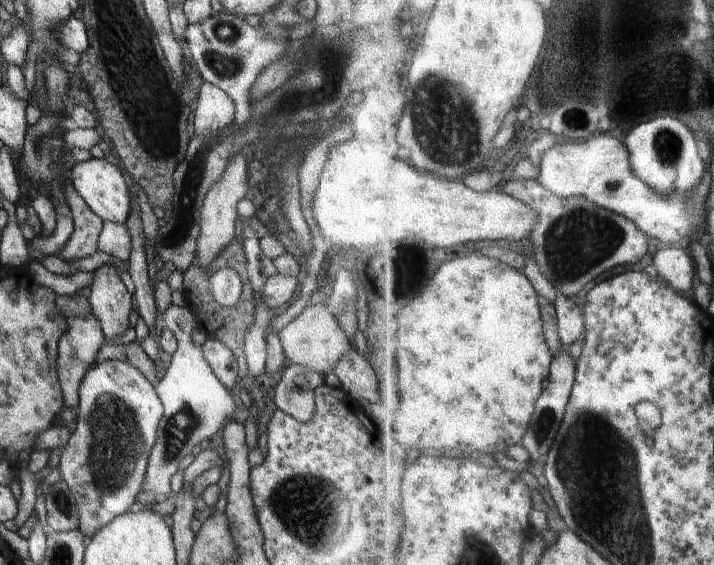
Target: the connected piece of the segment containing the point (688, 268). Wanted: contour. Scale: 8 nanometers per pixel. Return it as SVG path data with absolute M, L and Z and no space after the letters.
M668 246L660 251L654 264L660 280L665 280L674 290L687 292L694 286L697 262L693 253L684 248Z

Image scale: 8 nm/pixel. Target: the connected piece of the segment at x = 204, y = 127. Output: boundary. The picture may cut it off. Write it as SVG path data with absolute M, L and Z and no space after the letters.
M203 82L194 114L194 136L210 138L234 119L234 102L221 88Z

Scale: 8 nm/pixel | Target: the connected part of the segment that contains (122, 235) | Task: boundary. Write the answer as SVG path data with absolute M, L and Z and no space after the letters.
M103 222L102 232L97 244L98 251L113 256L115 260L128 263L130 248L132 248L132 237L124 223Z

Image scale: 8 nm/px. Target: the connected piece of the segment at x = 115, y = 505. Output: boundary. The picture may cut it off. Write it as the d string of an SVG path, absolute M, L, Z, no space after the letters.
M104 360L89 368L78 390L79 404L76 429L69 436L66 448L60 454L59 472L76 498L76 508L80 514L78 529L87 539L103 526L123 515L142 490L146 468L158 434L158 424L162 420L164 407L155 391L155 386L140 374L128 361Z

